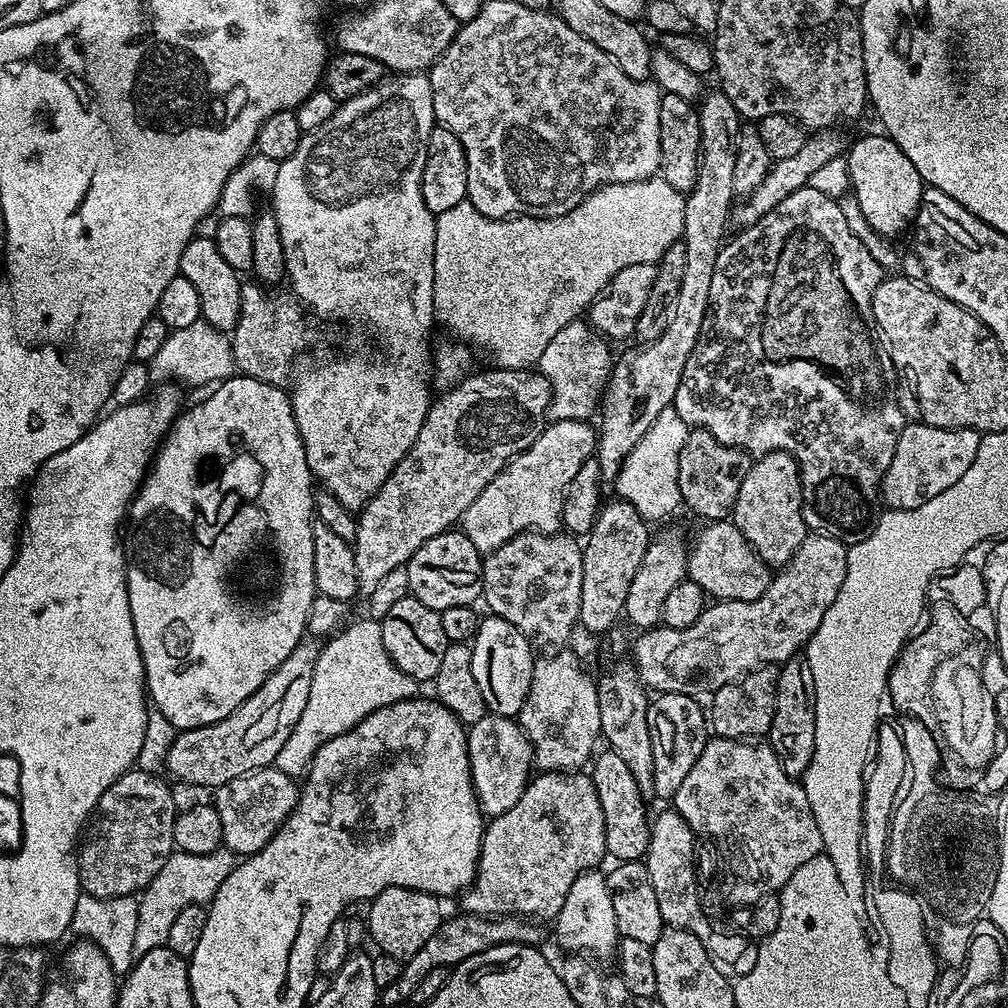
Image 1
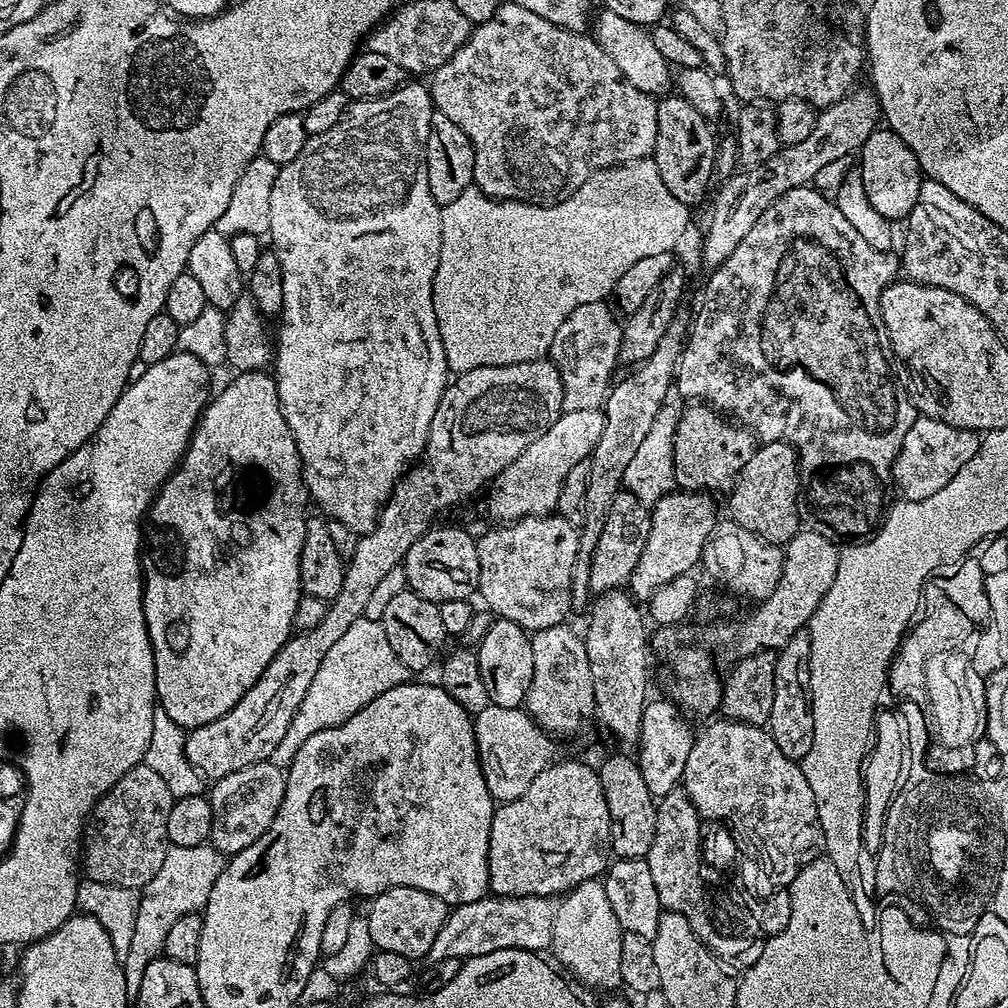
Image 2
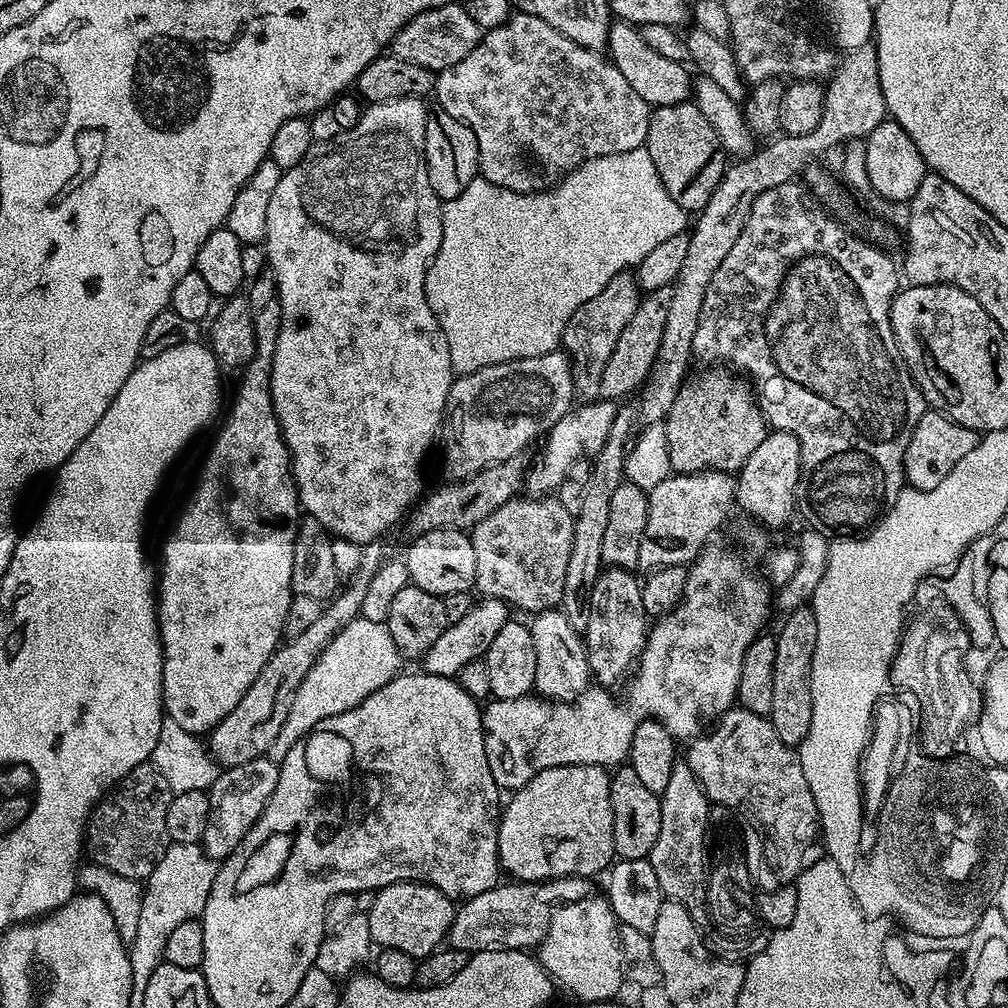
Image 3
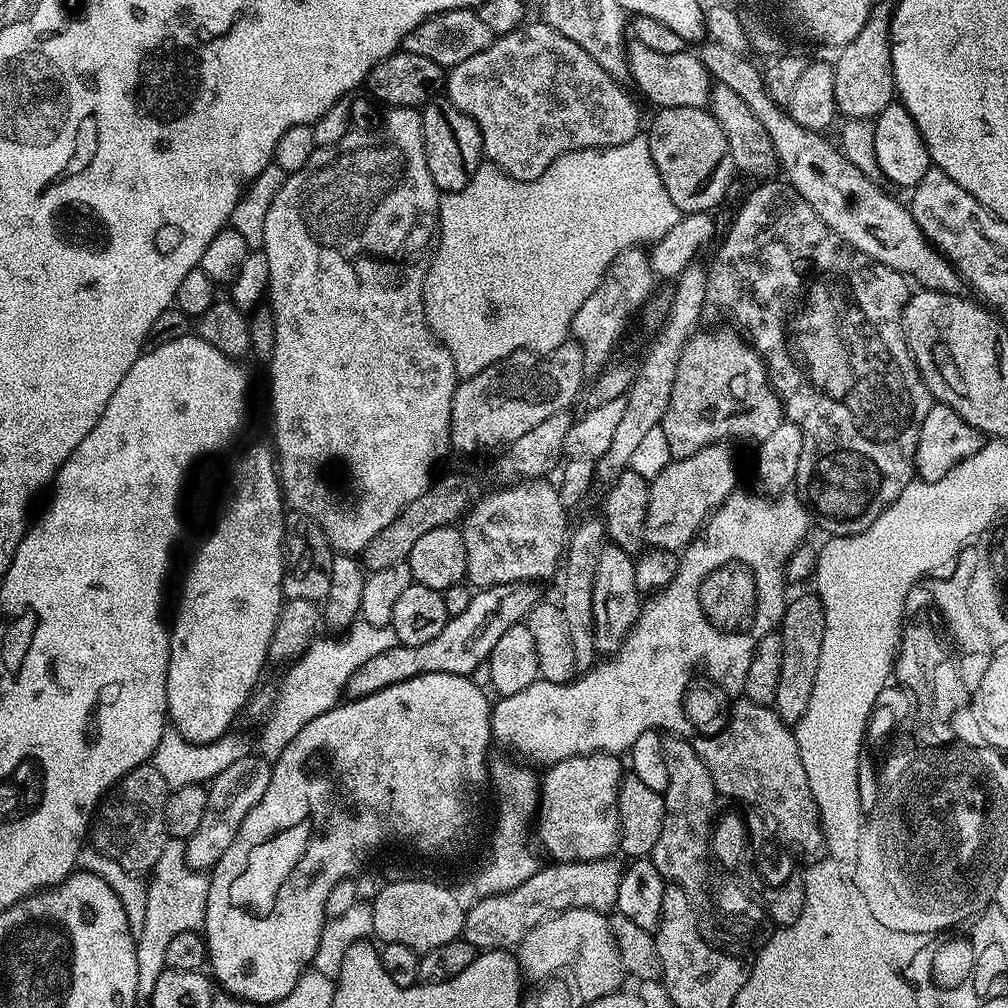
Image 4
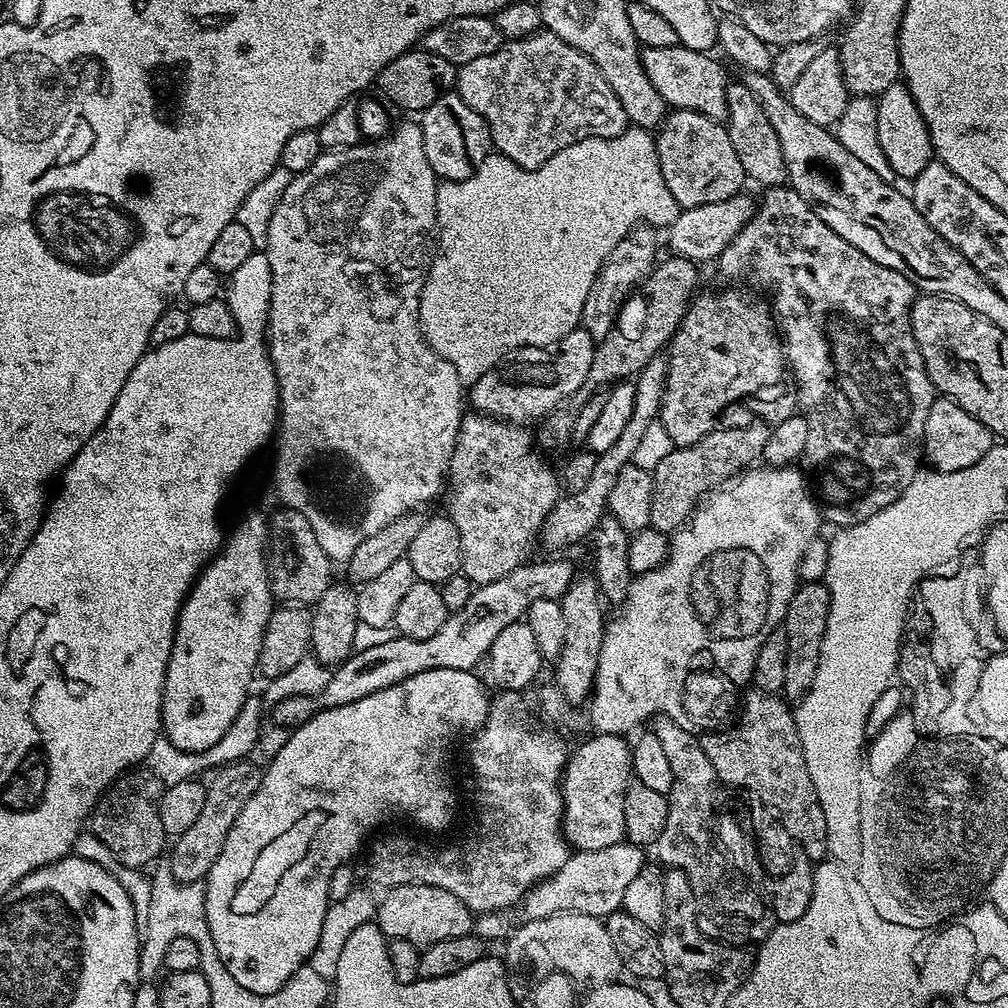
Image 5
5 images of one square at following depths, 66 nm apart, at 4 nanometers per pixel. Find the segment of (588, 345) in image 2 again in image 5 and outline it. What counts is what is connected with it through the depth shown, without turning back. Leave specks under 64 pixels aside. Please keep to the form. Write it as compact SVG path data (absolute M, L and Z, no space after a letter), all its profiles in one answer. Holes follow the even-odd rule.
M643 222L637 224L628 231L626 238L622 238L622 242L618 242L618 246L614 246L614 250L610 250L610 258L606 258L598 270L594 286L590 286L590 294L586 294L586 306L582 306L582 326L598 342L616 326L622 306L656 267L656 236L657 229Z

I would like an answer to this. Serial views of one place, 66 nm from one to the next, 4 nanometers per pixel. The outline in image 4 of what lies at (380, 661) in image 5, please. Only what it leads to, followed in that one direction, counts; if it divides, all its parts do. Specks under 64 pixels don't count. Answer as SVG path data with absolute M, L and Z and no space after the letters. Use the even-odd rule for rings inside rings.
M535 583L499 584L493 588L480 588L470 598L470 606L462 614L449 616L446 626L430 642L422 646L406 646L397 643L395 648L370 658L350 678L346 692L349 697L369 696L391 684L406 682L422 674L458 674L471 677L472 671L498 646L498 638L510 630L510 626L521 623L542 596Z

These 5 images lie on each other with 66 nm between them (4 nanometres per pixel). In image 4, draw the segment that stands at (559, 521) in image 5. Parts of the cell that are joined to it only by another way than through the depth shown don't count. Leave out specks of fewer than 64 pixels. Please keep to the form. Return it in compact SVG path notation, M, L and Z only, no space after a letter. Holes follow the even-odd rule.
M694 262L682 274L675 277L672 302L668 306L668 314L664 318L664 325L660 333L652 340L644 361L636 368L636 377L630 386L626 402L626 411L622 413L619 425L614 433L614 439L606 454L595 457L596 478L600 482L617 480L623 472L630 469L630 458L634 449L649 430L660 427L662 418L666 414L666 406L670 406L670 393L674 390L674 374L678 374L678 358L682 358L682 350L688 339L701 327L700 319L704 316L704 308L708 304L706 298L706 282L708 281L707 267L700 262Z

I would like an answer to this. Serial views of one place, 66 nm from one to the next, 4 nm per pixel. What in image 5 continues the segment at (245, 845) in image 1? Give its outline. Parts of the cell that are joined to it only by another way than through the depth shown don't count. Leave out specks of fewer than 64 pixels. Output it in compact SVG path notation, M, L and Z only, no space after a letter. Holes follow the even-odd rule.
M247 758L221 767L214 778L214 784L207 787L206 806L202 806L202 815L192 823L190 830L186 830L186 834L175 837L170 871L178 882L194 884L203 881L214 862L218 862L218 854L222 854L222 846L226 846L226 834L230 834L230 826L234 826L238 814L242 814L242 806L246 806L260 785L261 765L251 762Z

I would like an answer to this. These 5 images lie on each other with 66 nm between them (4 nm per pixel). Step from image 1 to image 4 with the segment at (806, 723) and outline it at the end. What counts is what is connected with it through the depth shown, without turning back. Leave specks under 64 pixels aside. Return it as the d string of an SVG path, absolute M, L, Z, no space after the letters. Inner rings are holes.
M815 594L796 596L787 601L784 606L784 616L778 625L782 638L782 671L778 673L778 694L775 710L789 726L794 726L806 714L806 706L810 706L810 694L814 694L814 678L818 674L818 658L822 654L822 634L826 634L826 614L822 610L820 597Z

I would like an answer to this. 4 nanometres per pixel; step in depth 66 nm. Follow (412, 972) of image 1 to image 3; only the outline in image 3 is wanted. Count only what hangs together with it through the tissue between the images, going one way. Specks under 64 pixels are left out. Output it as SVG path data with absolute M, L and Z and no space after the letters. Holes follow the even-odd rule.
M560 876L558 879L538 883L507 883L497 884L457 907L454 922L446 937L449 947L469 954L487 952L490 949L523 951L531 949L530 946L537 947L548 928L550 911L570 902L584 900L592 892L591 881L580 876Z

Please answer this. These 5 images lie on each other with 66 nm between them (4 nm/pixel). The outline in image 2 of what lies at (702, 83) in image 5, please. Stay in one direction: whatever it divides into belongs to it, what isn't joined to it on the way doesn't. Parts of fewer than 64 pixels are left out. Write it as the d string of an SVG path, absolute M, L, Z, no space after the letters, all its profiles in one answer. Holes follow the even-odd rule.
M600 8L591 21L590 35L598 42L598 46L602 46L602 50L606 50L614 66L622 70L622 78L626 78L626 82L630 82L634 90L642 90L642 94L660 98L673 87L673 69L662 58L662 54L654 50L652 33L645 25L626 22L626 18L614 14L614 10Z

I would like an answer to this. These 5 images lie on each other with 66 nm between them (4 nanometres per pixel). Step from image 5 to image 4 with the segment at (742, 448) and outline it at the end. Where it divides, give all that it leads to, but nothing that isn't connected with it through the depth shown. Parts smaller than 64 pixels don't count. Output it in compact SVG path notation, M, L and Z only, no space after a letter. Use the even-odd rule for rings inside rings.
M727 443L711 444L694 454L690 454L681 460L673 460L649 483L650 502L646 510L646 534L645 541L653 548L665 548L670 552L679 553L687 548L694 537L696 537L708 517L723 504L727 496L737 491L736 464L732 461L732 452Z

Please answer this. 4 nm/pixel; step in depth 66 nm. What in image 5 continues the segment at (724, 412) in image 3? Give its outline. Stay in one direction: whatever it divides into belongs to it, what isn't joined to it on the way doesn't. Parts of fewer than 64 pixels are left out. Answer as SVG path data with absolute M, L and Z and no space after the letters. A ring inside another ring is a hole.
M701 291L699 295L693 299L688 306L688 313L682 318L682 322L678 326L678 330L672 335L670 343L666 348L666 359L668 362L668 373L666 374L666 386L662 394L662 402L660 403L660 415L658 422L662 426L666 426L666 434L670 434L673 445L677 448L685 448L694 442L698 442L713 428L717 427L720 416L720 411L723 410L727 404L736 404L739 400L748 400L753 396L756 399L756 412L761 421L767 422L769 425L775 426L780 424L786 418L794 415L793 407L794 400L791 395L779 396L778 393L772 392L784 380L784 368L786 372L786 353L777 329L774 327L774 317L770 311L769 305L764 304L760 300L755 300L752 296L739 296L736 292L704 292Z

